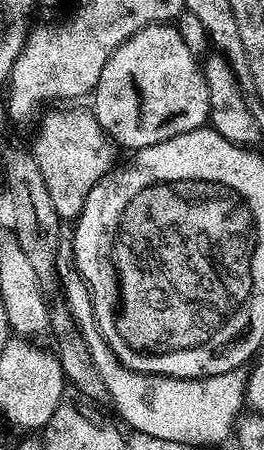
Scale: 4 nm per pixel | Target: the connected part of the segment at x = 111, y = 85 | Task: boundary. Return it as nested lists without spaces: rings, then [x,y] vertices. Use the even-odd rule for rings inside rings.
[[[173,24],[149,25],[132,35],[118,48],[100,71],[100,83],[92,94],[92,112],[100,127],[108,134],[115,146],[122,145],[129,151],[152,147],[164,139],[184,135],[193,129],[201,129],[209,122],[208,83],[202,74],[199,58],[188,49],[180,31]]]

